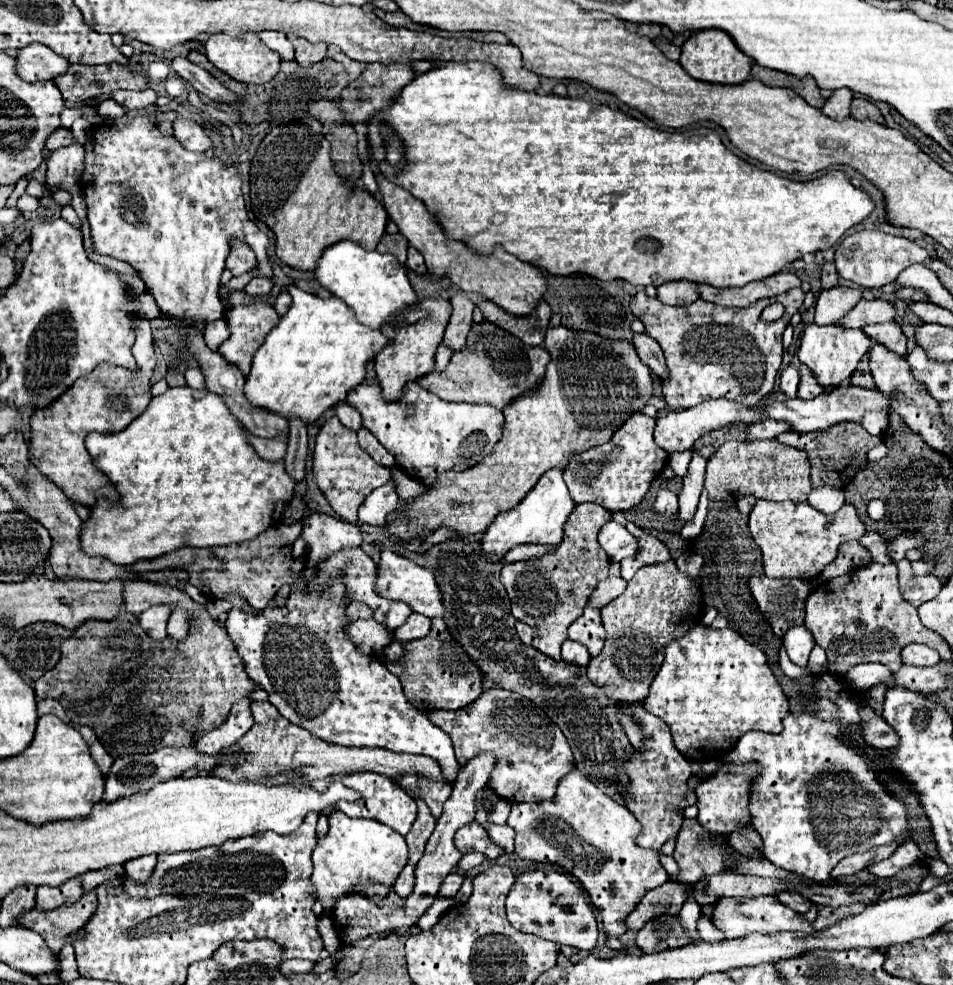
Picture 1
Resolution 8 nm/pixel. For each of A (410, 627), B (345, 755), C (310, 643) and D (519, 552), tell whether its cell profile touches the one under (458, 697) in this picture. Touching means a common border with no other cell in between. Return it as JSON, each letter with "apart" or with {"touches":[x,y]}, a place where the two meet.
{"A":{"touches":[421,637]},"B":"apart","C":{"touches":[402,689]},"D":"apart"}

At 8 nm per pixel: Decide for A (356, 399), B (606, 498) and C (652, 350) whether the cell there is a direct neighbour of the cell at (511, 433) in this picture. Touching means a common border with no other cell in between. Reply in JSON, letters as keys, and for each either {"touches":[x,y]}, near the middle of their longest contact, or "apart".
{"A":{"touches":[476,463]},"B":{"touches":[602,443]},"C":{"touches":[639,357]}}

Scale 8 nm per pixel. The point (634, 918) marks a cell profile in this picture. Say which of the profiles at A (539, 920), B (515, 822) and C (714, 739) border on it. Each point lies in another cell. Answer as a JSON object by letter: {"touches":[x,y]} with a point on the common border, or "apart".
{"A":"apart","B":{"touches":[639,902]},"C":"apart"}

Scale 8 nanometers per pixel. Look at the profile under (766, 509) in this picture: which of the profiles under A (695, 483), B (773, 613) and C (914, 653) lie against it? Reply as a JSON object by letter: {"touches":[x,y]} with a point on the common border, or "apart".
{"A":"apart","B":{"touches":[783,578]},"C":"apart"}

